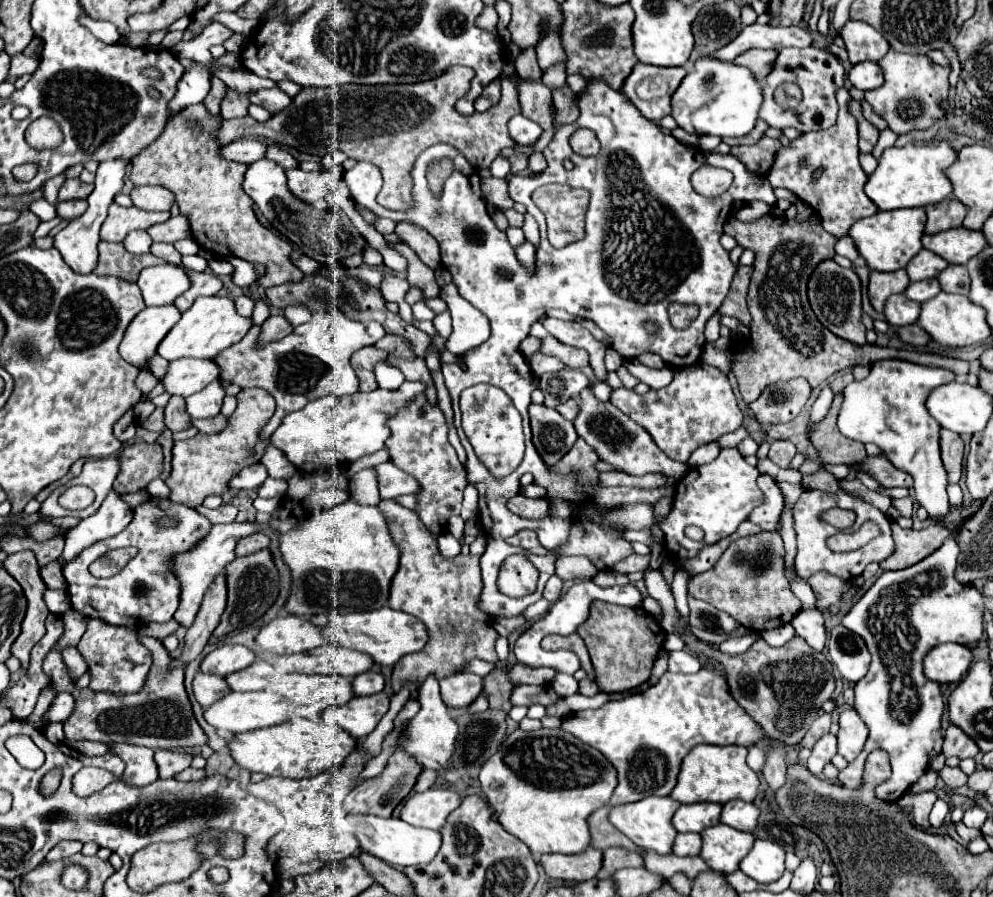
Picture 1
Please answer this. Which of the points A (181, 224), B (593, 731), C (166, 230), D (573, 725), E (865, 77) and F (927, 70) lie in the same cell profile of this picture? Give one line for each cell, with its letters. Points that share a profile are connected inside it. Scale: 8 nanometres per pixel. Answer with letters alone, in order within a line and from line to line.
A C
B D
E
F

